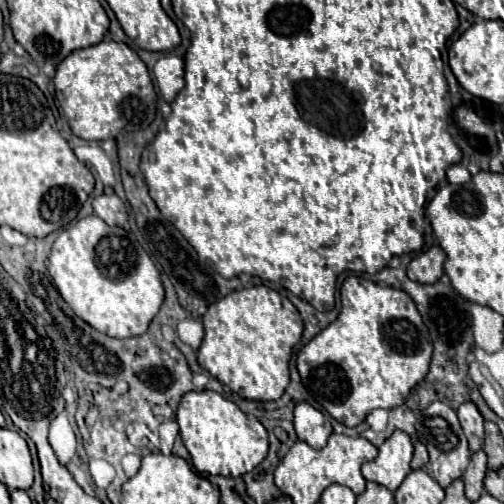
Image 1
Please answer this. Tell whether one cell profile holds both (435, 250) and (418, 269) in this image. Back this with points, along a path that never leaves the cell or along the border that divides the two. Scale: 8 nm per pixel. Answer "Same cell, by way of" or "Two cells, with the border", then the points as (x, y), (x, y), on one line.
Same cell, by way of (433, 273), (421, 276)

